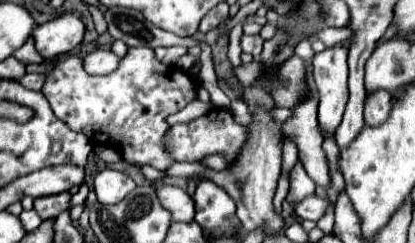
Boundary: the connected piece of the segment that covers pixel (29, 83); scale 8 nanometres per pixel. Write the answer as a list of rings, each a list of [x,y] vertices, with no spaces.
[[[28,73],[20,79],[20,83],[26,87],[26,89],[32,89],[32,91],[42,91],[44,87],[44,79],[46,75],[38,75],[38,73]]]

